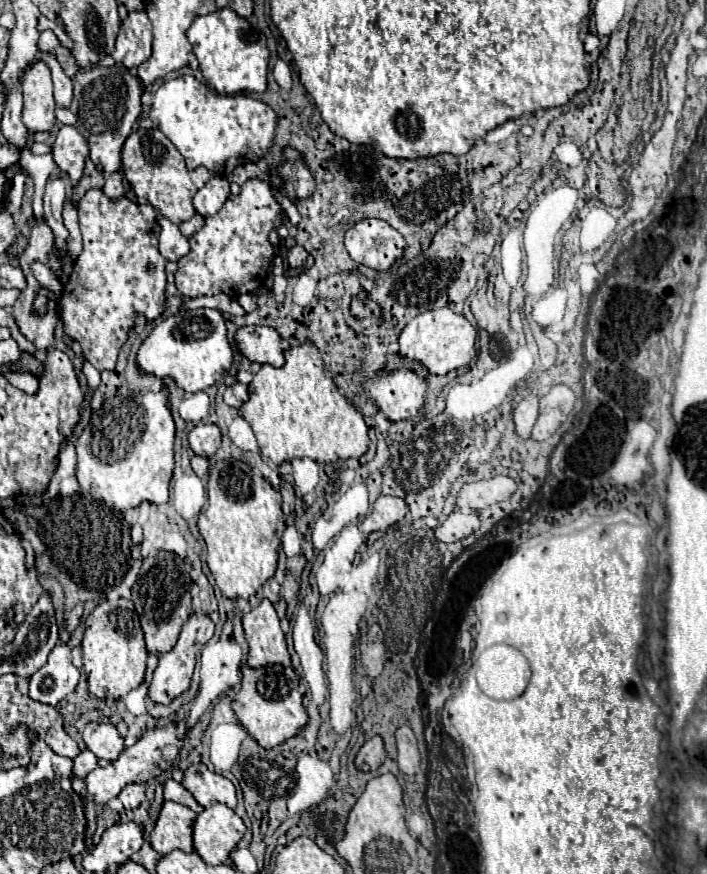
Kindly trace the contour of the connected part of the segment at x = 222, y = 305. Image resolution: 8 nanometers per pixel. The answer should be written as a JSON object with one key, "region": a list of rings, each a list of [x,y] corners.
{"region":[[[219,293],[218,296],[200,296],[193,298],[188,302],[184,302],[184,306],[189,310],[198,308],[217,309],[220,312],[234,314],[234,316],[244,316],[246,314],[236,299],[226,296],[224,293]]]}

